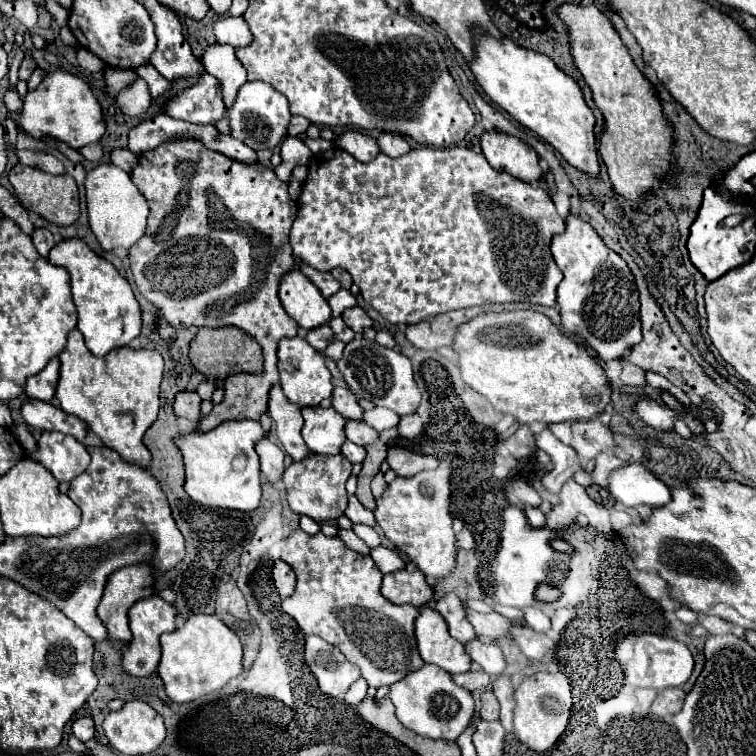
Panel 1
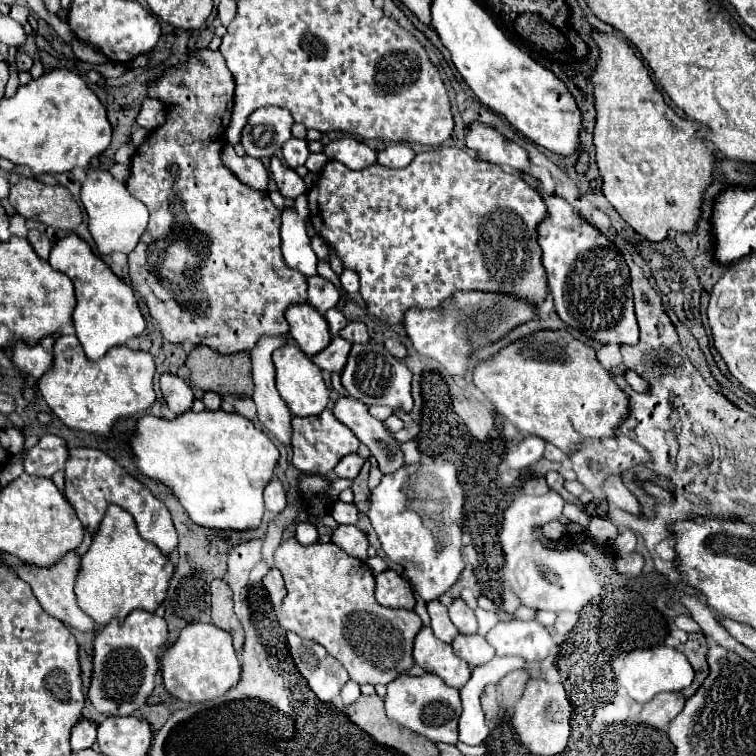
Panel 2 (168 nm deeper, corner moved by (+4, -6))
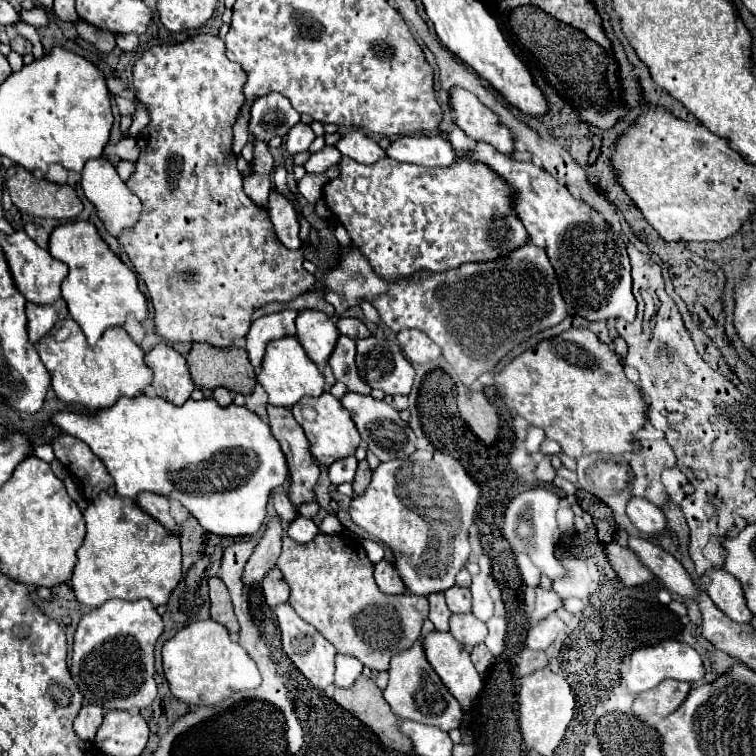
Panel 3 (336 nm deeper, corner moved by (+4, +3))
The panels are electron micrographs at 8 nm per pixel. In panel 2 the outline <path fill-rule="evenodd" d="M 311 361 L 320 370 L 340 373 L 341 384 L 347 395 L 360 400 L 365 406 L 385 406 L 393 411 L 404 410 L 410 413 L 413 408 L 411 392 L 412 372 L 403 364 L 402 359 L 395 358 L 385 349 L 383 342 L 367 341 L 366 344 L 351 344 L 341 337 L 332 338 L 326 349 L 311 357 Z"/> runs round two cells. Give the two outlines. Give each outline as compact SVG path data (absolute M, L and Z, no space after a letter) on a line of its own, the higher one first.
M339 335L331 339L330 345L327 345L326 349L311 357L311 361L320 370L326 370L329 373L342 373L351 348L351 342Z
M370 340L366 344L352 344L340 378L343 388L347 390L346 394L360 400L365 406L379 405L408 413L414 406L411 396L412 372L402 359L389 354L383 342Z

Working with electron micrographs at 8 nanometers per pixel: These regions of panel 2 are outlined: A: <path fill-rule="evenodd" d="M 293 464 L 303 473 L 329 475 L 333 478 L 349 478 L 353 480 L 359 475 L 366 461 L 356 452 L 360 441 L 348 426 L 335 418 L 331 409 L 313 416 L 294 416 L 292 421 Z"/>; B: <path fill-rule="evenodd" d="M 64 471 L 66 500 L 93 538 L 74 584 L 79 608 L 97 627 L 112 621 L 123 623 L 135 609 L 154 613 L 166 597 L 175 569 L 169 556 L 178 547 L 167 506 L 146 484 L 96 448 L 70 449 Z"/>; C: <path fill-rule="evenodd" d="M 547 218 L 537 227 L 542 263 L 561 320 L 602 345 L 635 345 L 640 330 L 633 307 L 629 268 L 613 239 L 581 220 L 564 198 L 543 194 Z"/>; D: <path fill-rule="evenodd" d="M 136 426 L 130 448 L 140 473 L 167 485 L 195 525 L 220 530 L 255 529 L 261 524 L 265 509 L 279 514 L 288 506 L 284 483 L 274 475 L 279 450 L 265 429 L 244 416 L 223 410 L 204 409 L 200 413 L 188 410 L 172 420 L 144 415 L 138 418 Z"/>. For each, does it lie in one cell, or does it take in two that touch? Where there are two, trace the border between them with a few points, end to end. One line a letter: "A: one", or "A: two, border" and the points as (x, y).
A: two, border (355, 453), (347, 453), (334, 466), (331, 470), (332, 473)
B: two, border (93, 539), (106, 510), (112, 504), (116, 504), (132, 514), (137, 531), (168, 557)
C: one
D: two, border (273, 474), (262, 491), (263, 506), (265, 508)

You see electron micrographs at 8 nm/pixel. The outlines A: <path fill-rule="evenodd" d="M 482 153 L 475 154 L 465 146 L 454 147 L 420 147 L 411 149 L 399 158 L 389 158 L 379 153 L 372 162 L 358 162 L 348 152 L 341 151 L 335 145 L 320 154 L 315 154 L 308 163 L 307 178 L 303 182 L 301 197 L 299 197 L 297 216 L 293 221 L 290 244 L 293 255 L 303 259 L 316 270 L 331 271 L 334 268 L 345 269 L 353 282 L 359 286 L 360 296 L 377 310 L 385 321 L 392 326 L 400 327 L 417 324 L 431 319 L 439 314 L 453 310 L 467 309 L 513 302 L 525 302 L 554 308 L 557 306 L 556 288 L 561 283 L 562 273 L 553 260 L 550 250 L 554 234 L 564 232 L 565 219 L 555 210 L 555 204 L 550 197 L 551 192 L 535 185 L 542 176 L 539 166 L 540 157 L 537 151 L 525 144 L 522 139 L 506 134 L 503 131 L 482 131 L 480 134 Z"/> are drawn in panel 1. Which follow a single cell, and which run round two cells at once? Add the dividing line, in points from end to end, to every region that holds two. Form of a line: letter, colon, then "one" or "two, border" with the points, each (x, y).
A: two, border (482, 153), (484, 158), (496, 169), (501, 169), (534, 184)

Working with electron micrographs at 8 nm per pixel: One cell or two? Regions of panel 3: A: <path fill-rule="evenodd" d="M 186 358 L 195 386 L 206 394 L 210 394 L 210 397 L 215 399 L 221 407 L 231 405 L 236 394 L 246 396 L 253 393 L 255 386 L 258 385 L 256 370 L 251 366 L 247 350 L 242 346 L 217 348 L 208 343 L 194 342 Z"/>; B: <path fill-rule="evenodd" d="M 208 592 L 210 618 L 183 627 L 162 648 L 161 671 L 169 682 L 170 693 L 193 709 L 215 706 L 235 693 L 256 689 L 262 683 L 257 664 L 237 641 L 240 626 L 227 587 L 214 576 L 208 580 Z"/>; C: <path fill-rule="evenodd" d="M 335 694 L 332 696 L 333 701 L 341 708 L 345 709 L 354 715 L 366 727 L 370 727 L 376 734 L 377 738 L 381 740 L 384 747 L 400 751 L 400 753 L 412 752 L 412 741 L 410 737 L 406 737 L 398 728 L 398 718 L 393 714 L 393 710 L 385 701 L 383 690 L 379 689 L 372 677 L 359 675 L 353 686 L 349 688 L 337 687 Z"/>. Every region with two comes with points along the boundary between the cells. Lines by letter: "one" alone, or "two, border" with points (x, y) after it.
A: two, border (210, 394), (217, 386), (224, 386), (235, 394)
B: two, border (209, 618), (217, 620), (228, 631), (229, 635), (236, 639)
C: one

